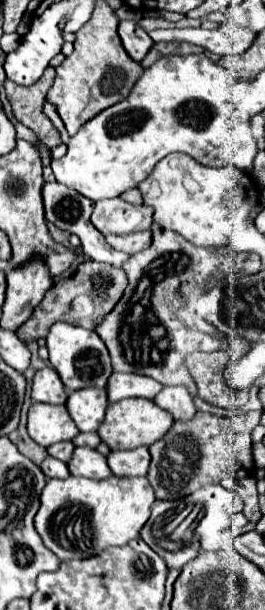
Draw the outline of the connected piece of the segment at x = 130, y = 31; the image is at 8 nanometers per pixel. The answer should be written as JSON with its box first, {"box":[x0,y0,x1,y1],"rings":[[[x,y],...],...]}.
{"box":[118,20,154,62],"rings":[[[122,20],[120,26],[118,26],[118,34],[122,38],[122,44],[124,44],[124,50],[136,60],[140,62],[148,50],[154,46],[154,40],[148,36],[146,30],[142,30],[136,22],[132,20]]]}

